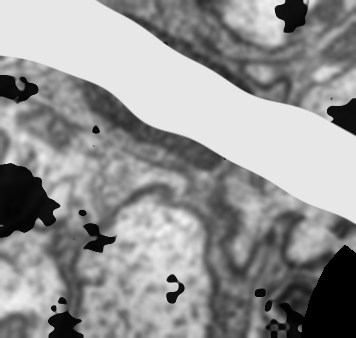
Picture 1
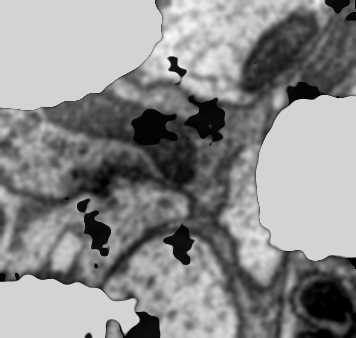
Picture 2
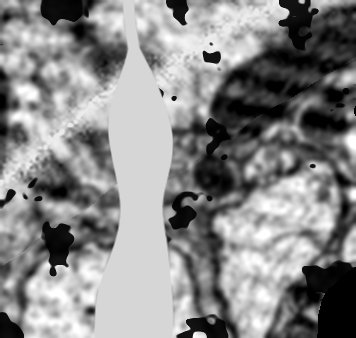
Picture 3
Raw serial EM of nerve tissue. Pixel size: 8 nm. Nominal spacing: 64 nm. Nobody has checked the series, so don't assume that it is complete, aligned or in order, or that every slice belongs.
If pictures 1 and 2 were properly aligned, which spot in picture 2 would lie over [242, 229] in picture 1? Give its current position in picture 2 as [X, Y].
[261, 242]

